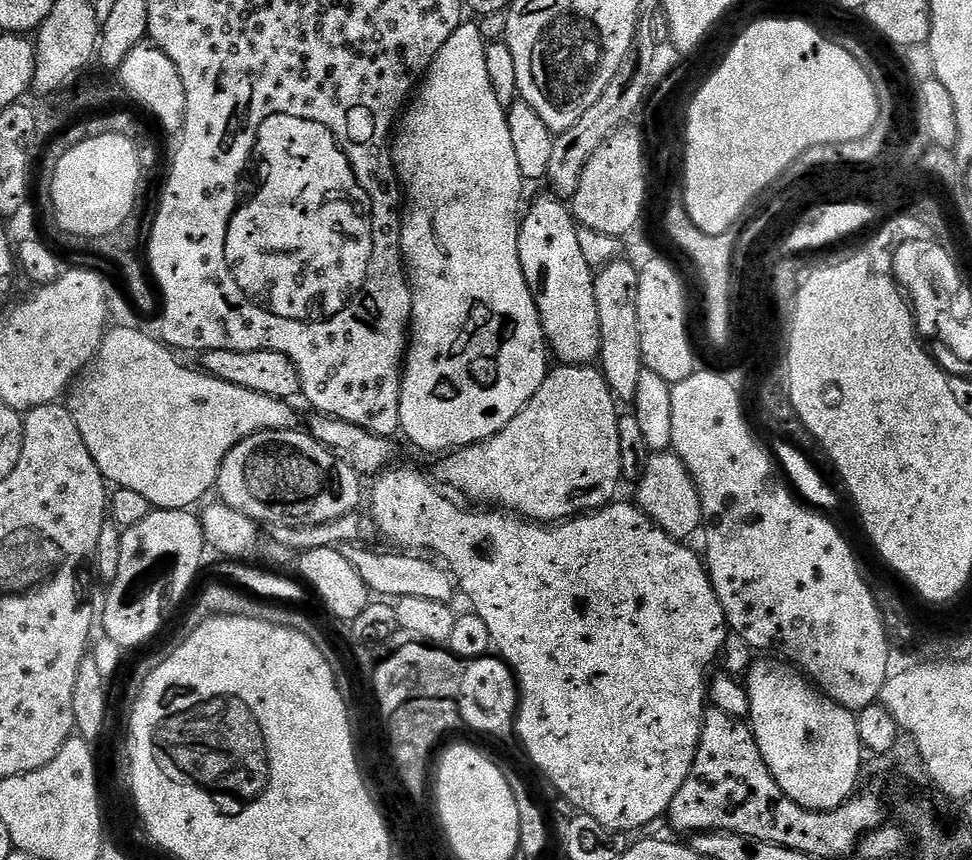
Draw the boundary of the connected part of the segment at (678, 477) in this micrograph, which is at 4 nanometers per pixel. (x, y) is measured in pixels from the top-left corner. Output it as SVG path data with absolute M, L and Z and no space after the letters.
M653 452L644 462L644 470L638 477L640 485L636 488L635 503L648 517L660 527L667 536L681 542L687 541L687 536L692 536L701 531L704 515L700 505L700 495L688 473L686 465L679 460L676 453Z

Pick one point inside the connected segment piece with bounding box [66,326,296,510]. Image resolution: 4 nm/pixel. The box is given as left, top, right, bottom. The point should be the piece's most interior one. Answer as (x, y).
(152, 425)

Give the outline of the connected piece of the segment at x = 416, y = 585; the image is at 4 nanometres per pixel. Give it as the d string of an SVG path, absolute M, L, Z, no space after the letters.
M356 542L345 544L342 551L350 566L358 570L373 595L392 596L391 599L394 600L402 597L425 598L447 604L451 603L454 594L456 595L453 577L441 565L438 567L424 558L414 557L417 556L414 554L404 552L380 554L360 546L362 545Z

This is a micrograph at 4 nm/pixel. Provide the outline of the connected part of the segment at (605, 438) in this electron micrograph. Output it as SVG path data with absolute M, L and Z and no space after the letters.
M566 364L556 366L549 371L538 394L530 398L528 405L521 410L518 415L498 434L494 434L490 439L482 441L481 444L472 444L469 448L462 448L445 455L444 460L444 480L452 488L457 488L464 496L469 496L472 501L480 506L495 506L500 510L507 510L525 520L530 520L545 526L555 525L557 522L563 522L577 514L585 512L595 512L597 508L604 508L609 502L615 501L616 487L622 483L620 475L620 451L618 450L618 407L612 391L604 380L604 374L596 366L585 366L583 364Z

